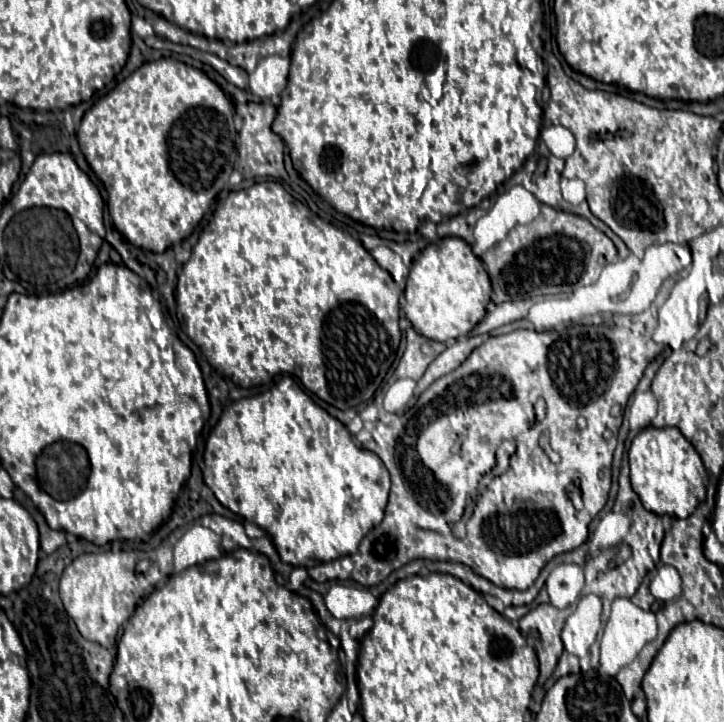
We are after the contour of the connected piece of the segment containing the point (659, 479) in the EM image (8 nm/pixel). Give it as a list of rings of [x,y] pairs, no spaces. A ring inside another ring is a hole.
[[[648,426],[640,430],[640,434],[632,440],[628,458],[632,488],[646,510],[660,516],[668,514],[672,518],[688,518],[706,498],[706,486],[699,470],[703,465],[702,459],[678,428]]]

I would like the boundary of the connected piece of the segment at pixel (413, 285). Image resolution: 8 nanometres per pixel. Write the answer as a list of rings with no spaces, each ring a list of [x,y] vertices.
[[[446,236],[428,244],[412,262],[404,290],[404,314],[418,334],[424,334],[430,340],[448,342],[470,334],[470,330],[484,318],[490,296],[492,286],[488,272],[480,258],[474,256],[470,244],[462,238]]]

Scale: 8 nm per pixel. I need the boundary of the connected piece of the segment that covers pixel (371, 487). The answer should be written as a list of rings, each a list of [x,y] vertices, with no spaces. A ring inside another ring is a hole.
[[[284,376],[276,386],[272,386],[268,392],[262,392],[262,394],[256,394],[252,398],[240,398],[236,400],[232,406],[228,406],[218,424],[214,426],[208,442],[206,442],[206,450],[204,450],[204,468],[203,479],[216,494],[216,498],[220,500],[222,506],[230,508],[234,514],[246,518],[248,522],[254,522],[256,526],[260,526],[266,534],[270,534],[274,546],[278,548],[278,554],[280,554],[280,560],[286,562],[286,564],[292,564],[292,566],[304,566],[304,568],[312,568],[316,564],[322,564],[322,562],[332,562],[340,556],[350,556],[358,550],[358,544],[360,540],[374,528],[382,522],[384,518],[384,508],[386,508],[386,502],[388,502],[388,492],[390,492],[390,474],[386,470],[386,466],[382,464],[382,460],[366,450],[366,448],[360,448],[352,434],[346,430],[346,426],[342,422],[338,422],[334,416],[330,416],[322,406],[318,406],[298,384],[292,376]]]

